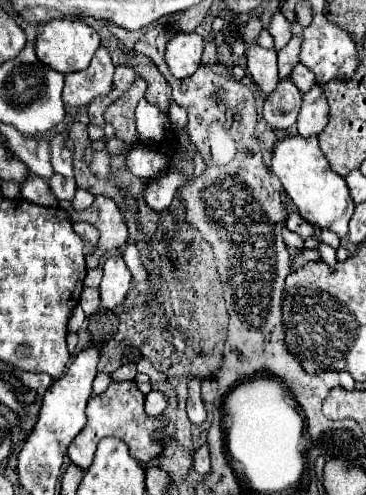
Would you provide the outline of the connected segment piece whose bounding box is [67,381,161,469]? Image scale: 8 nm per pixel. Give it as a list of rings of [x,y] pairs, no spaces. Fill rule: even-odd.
[[[121,381],[121,383],[111,383],[107,387],[105,393],[91,397],[89,405],[87,405],[87,425],[83,427],[83,433],[79,433],[79,437],[75,437],[75,441],[71,441],[67,455],[69,459],[77,465],[87,469],[93,463],[93,453],[97,443],[103,437],[117,437],[121,441],[125,441],[125,445],[129,447],[129,453],[133,459],[147,463],[153,457],[157,457],[161,453],[161,445],[153,435],[155,429],[159,429],[159,419],[147,417],[143,411],[143,393],[137,389],[135,381]]]

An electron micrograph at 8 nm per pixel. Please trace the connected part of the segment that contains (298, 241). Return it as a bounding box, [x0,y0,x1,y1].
[281,225,303,249]

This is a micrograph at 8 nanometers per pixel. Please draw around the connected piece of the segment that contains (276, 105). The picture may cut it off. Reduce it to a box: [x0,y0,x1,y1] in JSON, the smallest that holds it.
[263,79,301,131]

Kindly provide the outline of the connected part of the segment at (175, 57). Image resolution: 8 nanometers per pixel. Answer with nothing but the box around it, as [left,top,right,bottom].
[165,33,203,79]

